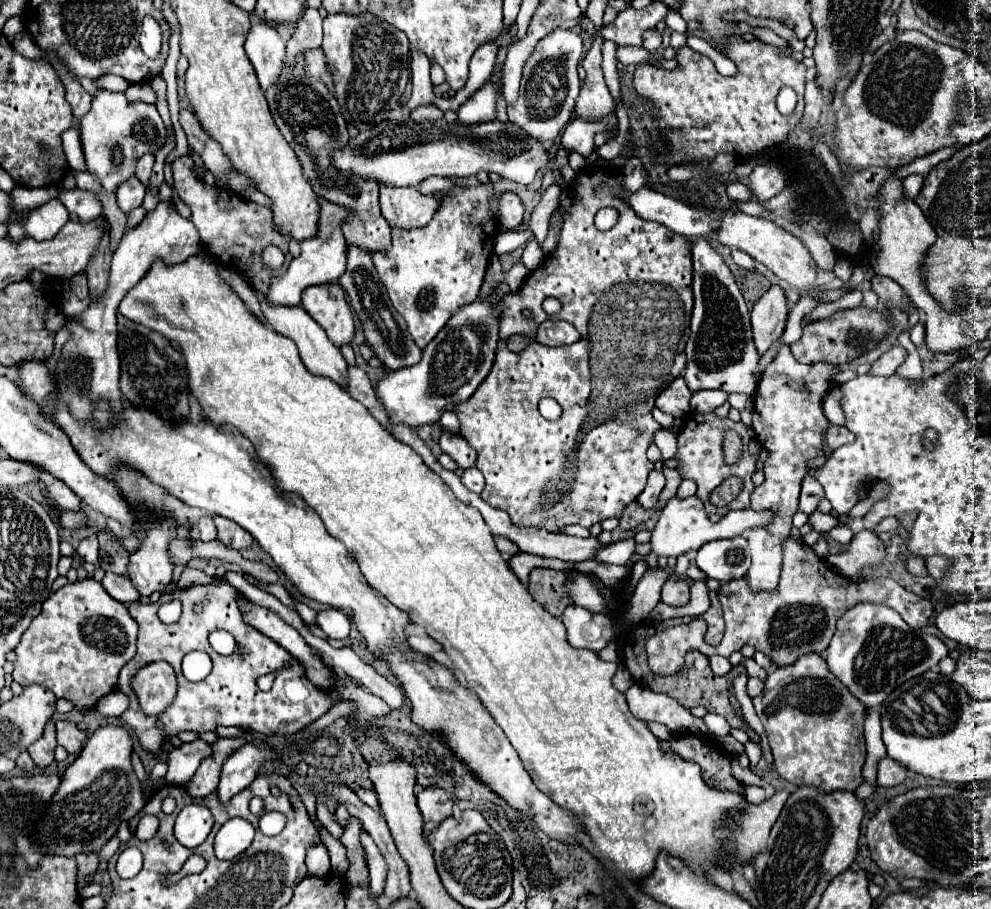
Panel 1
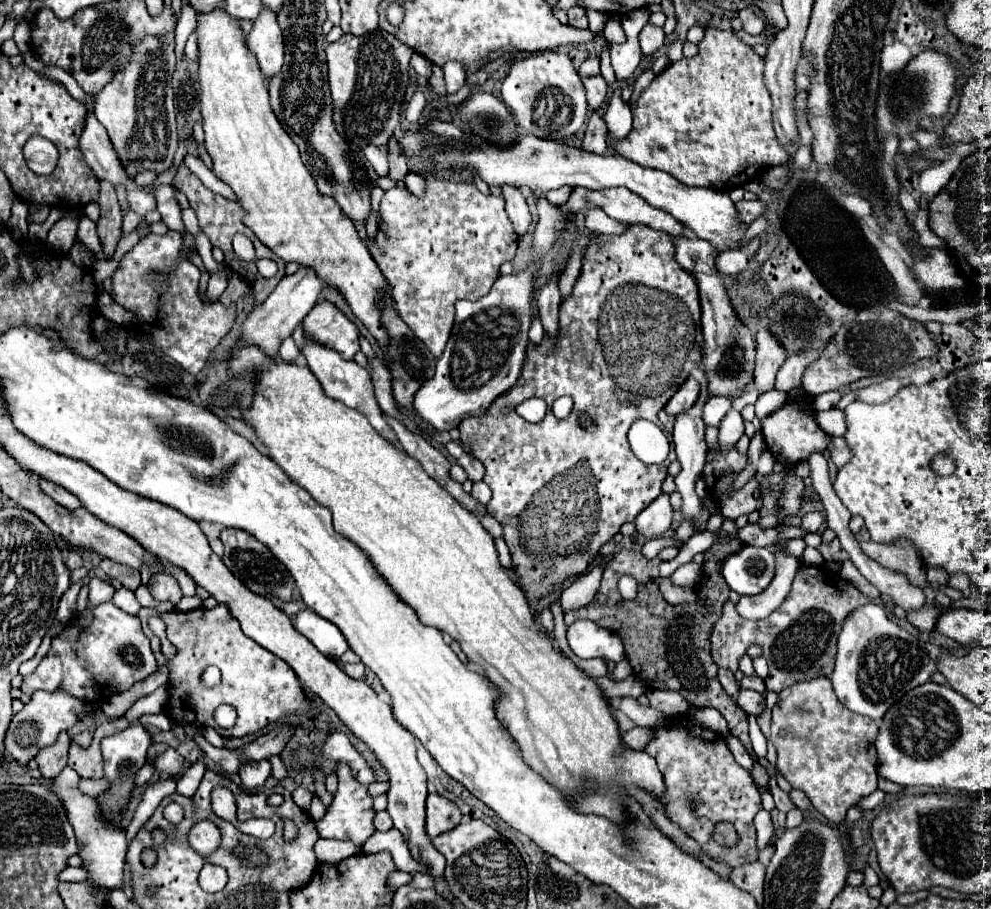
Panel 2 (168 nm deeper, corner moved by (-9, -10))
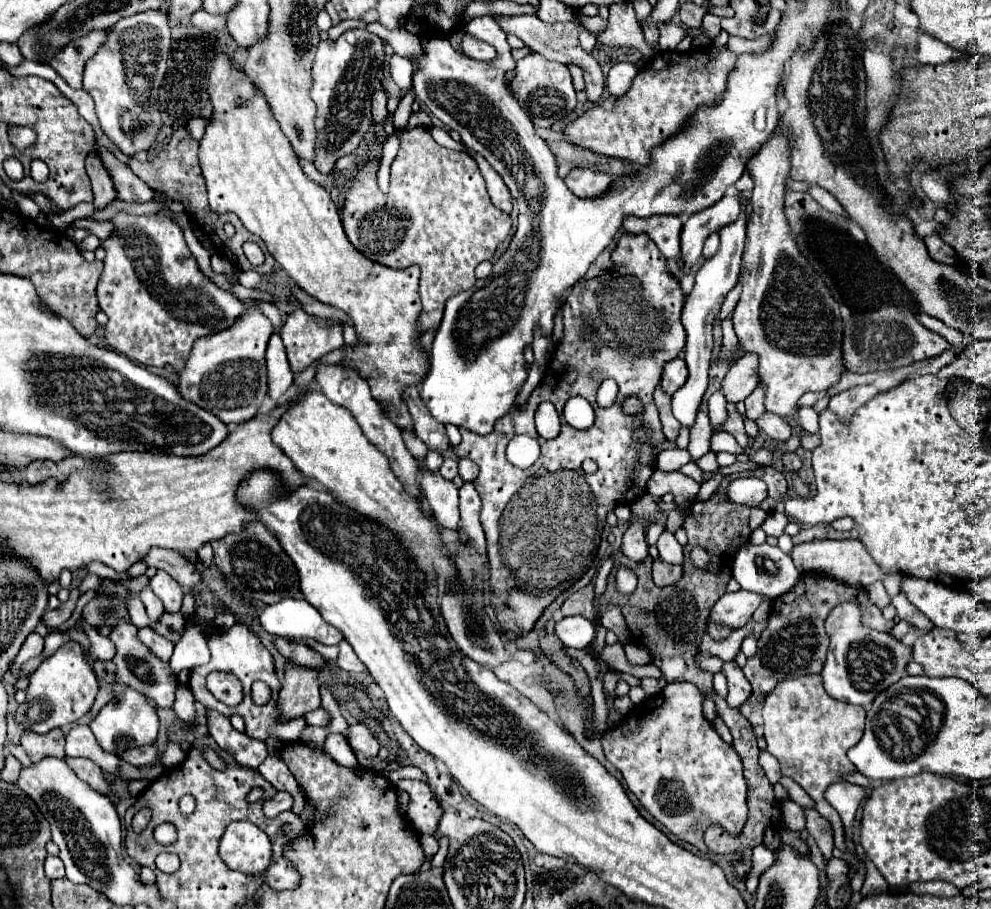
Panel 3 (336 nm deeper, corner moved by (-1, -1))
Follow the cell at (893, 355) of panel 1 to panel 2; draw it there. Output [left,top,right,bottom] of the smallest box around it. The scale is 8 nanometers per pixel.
[856,379,900,403]

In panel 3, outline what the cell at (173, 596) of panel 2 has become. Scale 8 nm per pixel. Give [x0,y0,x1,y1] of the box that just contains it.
[150,570,184,612]

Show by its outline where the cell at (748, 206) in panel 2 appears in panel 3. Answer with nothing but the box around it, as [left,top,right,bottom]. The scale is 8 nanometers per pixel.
[674,194,740,278]

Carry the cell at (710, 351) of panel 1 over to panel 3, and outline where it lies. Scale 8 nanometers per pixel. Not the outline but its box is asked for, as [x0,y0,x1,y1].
[624,216,684,270]

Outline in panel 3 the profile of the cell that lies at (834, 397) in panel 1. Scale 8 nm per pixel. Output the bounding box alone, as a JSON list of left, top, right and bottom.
[800,406,820,434]

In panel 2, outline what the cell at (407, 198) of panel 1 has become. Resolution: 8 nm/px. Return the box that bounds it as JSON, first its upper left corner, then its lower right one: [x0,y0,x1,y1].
[388,137,408,185]

